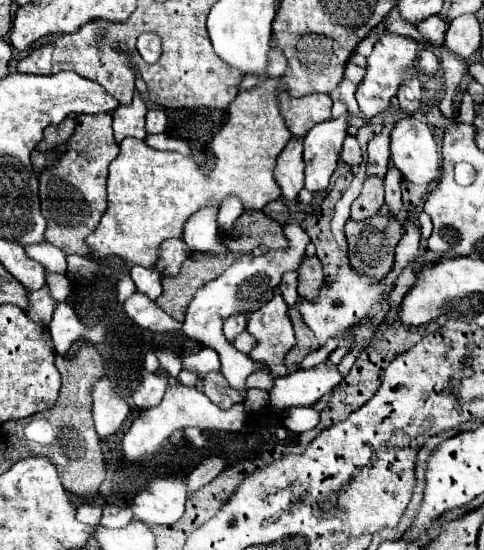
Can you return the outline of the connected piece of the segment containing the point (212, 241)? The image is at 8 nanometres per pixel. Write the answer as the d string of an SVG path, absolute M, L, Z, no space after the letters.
M213 200L205 204L201 210L197 210L183 226L183 240L189 246L189 250L203 250L203 252L227 252L227 246L219 240L215 218L219 212L219 204Z

